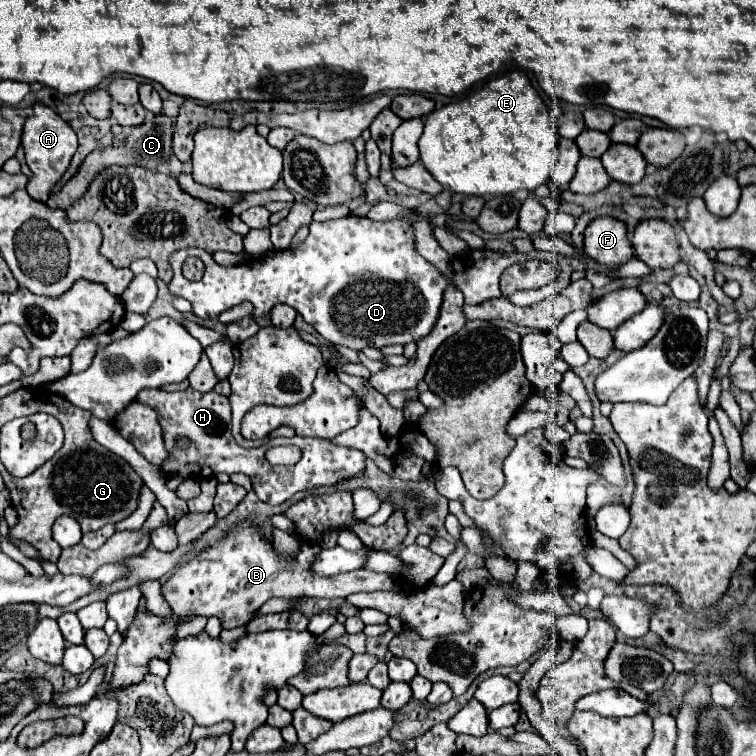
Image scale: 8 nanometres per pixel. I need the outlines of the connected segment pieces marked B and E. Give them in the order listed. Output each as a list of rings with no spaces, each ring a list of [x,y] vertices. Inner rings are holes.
[[[248,523],[238,525],[236,531],[228,533],[218,545],[206,549],[192,561],[188,561],[184,567],[180,567],[166,583],[164,583],[164,597],[170,603],[174,617],[194,617],[194,615],[204,615],[204,617],[220,617],[224,629],[234,629],[238,625],[246,625],[254,611],[260,609],[270,597],[348,597],[358,591],[404,591],[404,583],[390,573],[376,573],[376,571],[366,571],[366,569],[356,569],[348,573],[340,573],[336,577],[312,577],[308,573],[308,561],[320,553],[318,545],[302,545],[294,561],[284,561],[278,557],[278,553],[272,549],[272,545]]]
[[[512,71],[510,75],[492,79],[490,85],[485,84],[472,95],[426,115],[418,147],[424,167],[450,191],[462,195],[506,195],[522,189],[534,191],[550,179],[550,171],[558,159],[556,141],[558,131],[554,119],[530,85],[528,75],[524,71]]]

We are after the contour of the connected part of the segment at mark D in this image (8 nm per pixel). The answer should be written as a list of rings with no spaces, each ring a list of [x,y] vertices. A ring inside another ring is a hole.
[[[356,215],[324,223],[312,221],[310,235],[300,247],[274,251],[256,261],[250,257],[238,267],[222,267],[202,249],[182,249],[170,257],[174,277],[168,287],[174,295],[188,299],[192,311],[204,319],[218,317],[222,311],[242,301],[254,305],[252,317],[268,313],[276,303],[286,303],[294,307],[328,343],[360,351],[364,347],[380,349],[394,343],[406,345],[426,337],[438,321],[448,285],[454,285],[464,293],[466,305],[480,305],[502,295],[500,275],[506,267],[534,257],[558,257],[552,259],[552,263],[566,261],[562,255],[548,255],[538,249],[530,253],[468,249],[452,257],[452,275],[446,277],[436,265],[430,265],[414,251],[412,233],[407,229],[412,228],[414,222],[412,219],[393,219],[378,223]],[[188,257],[202,259],[206,271],[200,281],[188,281],[182,275],[182,265]]]

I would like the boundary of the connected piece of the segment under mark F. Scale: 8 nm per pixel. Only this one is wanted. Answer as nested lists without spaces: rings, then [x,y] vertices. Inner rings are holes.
[[[596,217],[584,231],[584,253],[604,267],[626,263],[634,255],[626,223],[614,217]]]

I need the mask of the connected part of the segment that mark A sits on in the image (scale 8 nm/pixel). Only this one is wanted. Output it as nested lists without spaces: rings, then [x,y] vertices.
[[[34,103],[32,115],[24,123],[22,147],[24,147],[24,153],[26,153],[26,163],[28,163],[28,167],[34,173],[34,177],[28,181],[26,190],[36,201],[46,203],[54,187],[54,183],[62,177],[62,173],[70,165],[72,155],[76,153],[76,147],[78,147],[76,133],[74,133],[74,129],[56,111],[52,111],[46,105]]]

